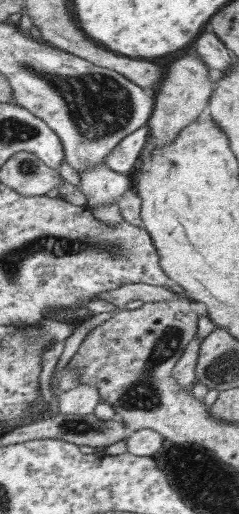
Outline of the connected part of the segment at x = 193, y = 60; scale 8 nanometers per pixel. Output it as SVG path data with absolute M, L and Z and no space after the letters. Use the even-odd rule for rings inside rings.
M188 49L182 59L174 61L170 69L165 69L165 77L155 92L155 110L149 123L153 136L152 147L164 149L172 145L180 131L195 123L198 115L202 115L202 111L210 105L215 87L216 81L212 77L212 72L194 49Z

